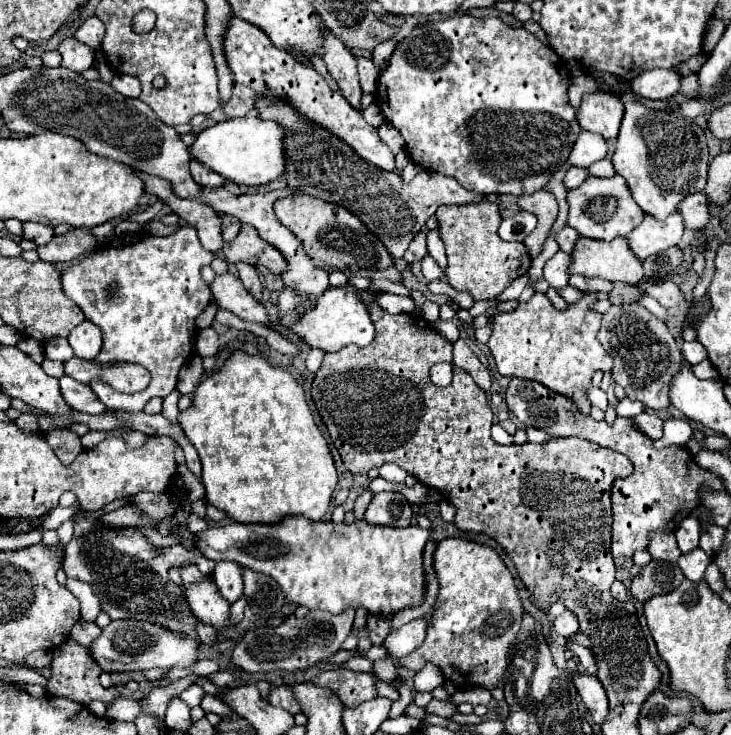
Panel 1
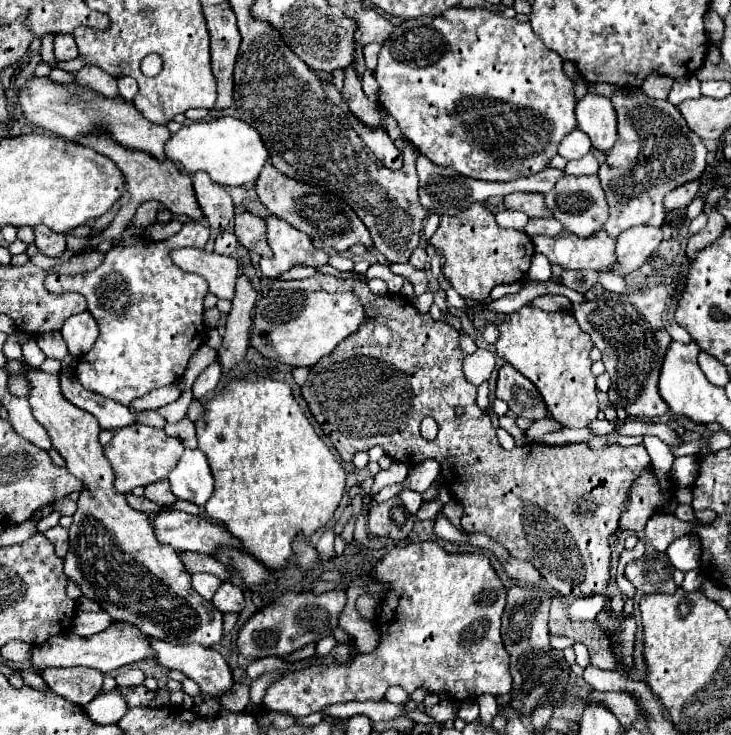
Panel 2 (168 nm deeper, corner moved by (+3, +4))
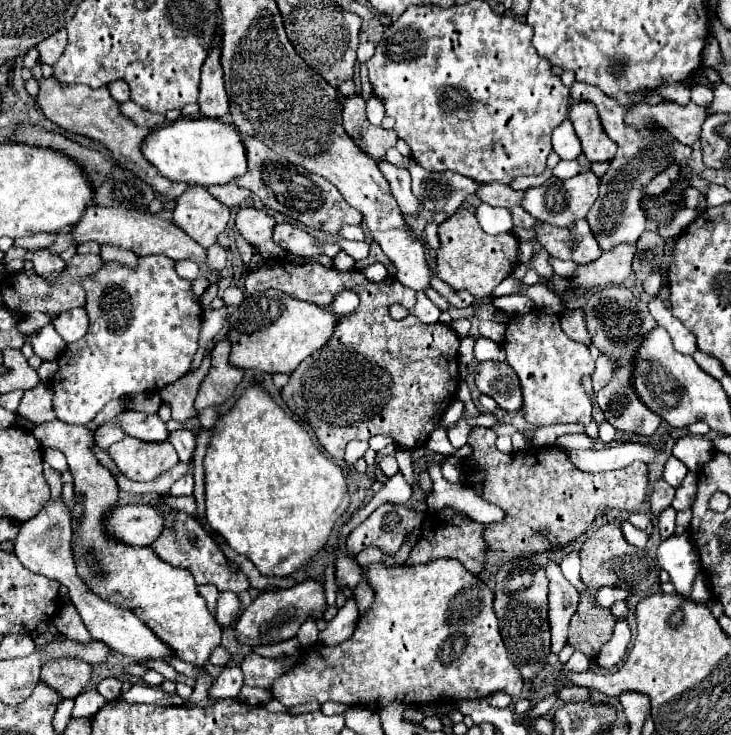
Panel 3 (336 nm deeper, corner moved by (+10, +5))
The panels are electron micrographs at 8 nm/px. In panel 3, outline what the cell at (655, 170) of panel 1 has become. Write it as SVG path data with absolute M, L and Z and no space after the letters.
M575 82L571 90L573 100L591 100L597 106L597 112L601 116L601 124L607 132L607 136L617 142L617 154L609 160L607 172L599 180L599 198L595 200L593 208L587 214L587 222L601 246L601 250L615 248L623 242L637 242L637 238L645 232L645 212L641 208L641 200L645 196L645 186L661 174L669 164L687 160L691 156L691 146L685 146L677 142L667 130L663 128L647 128L637 130L625 122L625 116L629 114L629 106L621 106L615 98L601 92L597 86Z

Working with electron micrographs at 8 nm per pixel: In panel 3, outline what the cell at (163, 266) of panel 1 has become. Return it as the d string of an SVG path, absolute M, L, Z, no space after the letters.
M139 256L133 268L121 262L105 262L103 268L81 280L81 286L87 294L85 310L91 326L83 340L77 342L79 346L65 348L61 360L57 360L59 372L51 384L55 388L53 408L57 418L65 424L87 426L107 402L137 392L161 390L189 372L201 330L201 304L195 302L191 280L181 278L175 262L167 256Z

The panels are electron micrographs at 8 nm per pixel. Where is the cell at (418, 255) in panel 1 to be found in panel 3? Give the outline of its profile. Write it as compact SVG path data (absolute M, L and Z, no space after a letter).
M433 274L431 278L431 288L435 288L451 306L455 308L465 308L465 306L471 306L473 304L473 296L469 292L455 292L449 284L445 284L437 274Z

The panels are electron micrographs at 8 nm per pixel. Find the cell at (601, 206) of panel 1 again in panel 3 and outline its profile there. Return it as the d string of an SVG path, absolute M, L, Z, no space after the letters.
M591 170L577 174L569 180L559 180L559 178L551 176L545 184L541 184L537 188L529 188L525 192L525 200L521 202L521 206L525 206L525 210L541 222L549 222L557 228L567 228L573 222L587 216L589 208L597 200L597 186L599 186L599 178Z

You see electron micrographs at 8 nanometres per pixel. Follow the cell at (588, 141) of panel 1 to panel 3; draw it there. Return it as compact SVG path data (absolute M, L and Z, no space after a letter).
M571 120L561 122L553 130L553 150L559 154L561 160L575 160L581 154L581 142L573 130Z

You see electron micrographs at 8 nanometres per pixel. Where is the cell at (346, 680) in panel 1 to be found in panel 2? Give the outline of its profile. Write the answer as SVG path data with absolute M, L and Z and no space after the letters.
M412 543L404 549L390 549L374 565L372 577L388 585L388 593L382 601L380 615L376 619L380 629L380 643L372 653L358 653L348 663L312 665L304 671L292 673L268 687L264 707L268 711L282 711L296 717L310 715L328 705L346 701L382 701L386 689L400 685L408 693L424 687L426 693L448 693L456 701L476 699L484 693L506 695L512 691L512 675L508 665L508 653L482 653L482 649L504 649L500 637L500 619L506 605L506 589L492 569L486 555L458 553L448 555L438 543Z

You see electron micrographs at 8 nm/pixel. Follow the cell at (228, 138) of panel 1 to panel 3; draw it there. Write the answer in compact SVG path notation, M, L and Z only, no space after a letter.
M179 118L153 130L141 150L159 174L173 182L199 184L207 188L213 184L229 184L247 172L247 152L237 128L217 118Z

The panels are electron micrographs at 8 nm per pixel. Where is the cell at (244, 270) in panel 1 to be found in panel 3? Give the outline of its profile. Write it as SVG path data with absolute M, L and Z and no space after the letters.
M227 338L219 340L211 352L211 370L199 386L199 394L195 400L195 410L203 410L207 406L219 406L227 398L231 398L235 386L243 378L243 370L229 364L231 342Z

